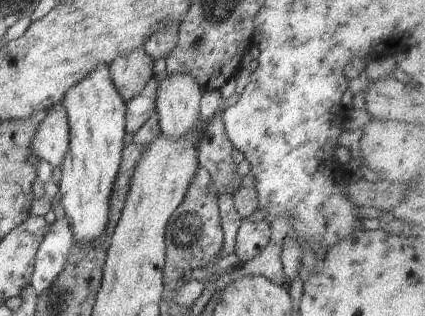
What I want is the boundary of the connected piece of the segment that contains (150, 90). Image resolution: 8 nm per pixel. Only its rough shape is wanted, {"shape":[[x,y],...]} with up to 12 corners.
{"shape":[[153,75],[144,91],[126,102],[126,134],[155,115],[158,83]]}

